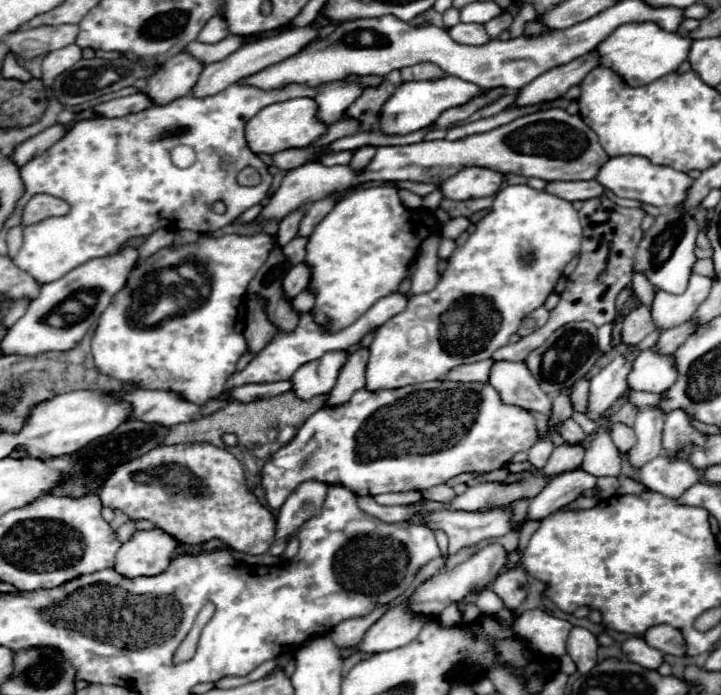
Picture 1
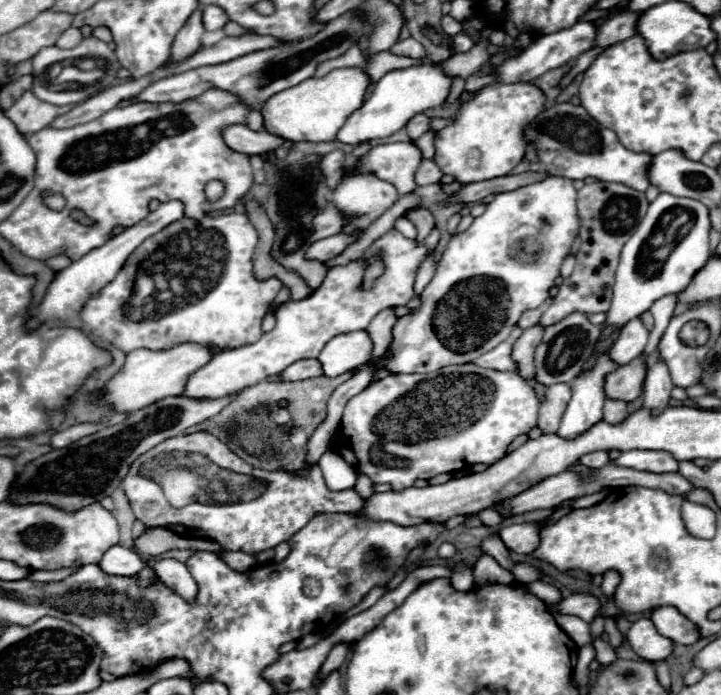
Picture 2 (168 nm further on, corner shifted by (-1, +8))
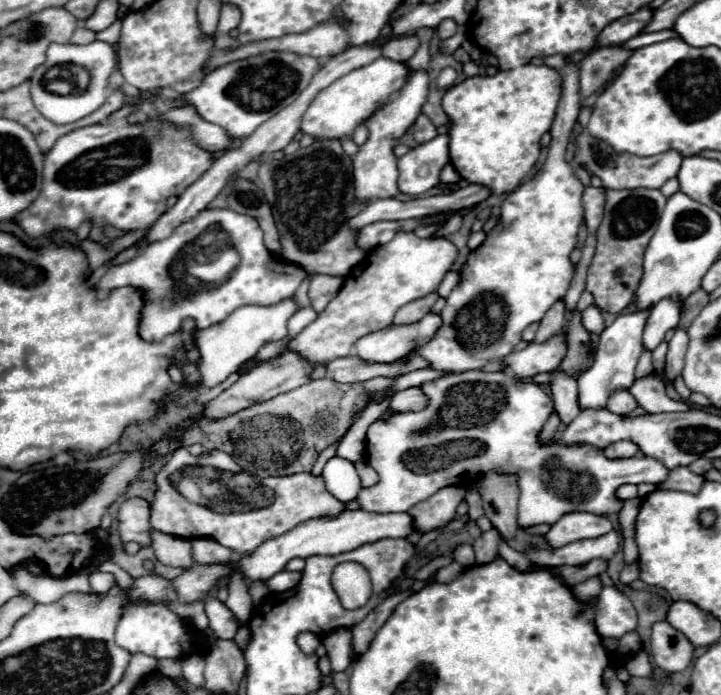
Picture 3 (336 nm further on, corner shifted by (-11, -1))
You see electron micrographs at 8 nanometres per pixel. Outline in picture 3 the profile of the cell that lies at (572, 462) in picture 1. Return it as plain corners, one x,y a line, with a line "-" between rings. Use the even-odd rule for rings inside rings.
632,310
628,314
620,314
610,326
606,326
600,334
600,346
594,358
594,364
580,374
578,378
578,402
582,408
604,408
608,402
608,396
618,388
630,388
634,378
636,362
644,350
642,334
646,326
646,318
650,314
648,310

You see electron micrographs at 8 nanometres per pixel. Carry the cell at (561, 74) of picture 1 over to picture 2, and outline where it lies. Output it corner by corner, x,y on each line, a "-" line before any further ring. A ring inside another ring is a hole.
618,13
616,17
608,19
604,25
600,25
598,29
598,41
594,45
594,49
608,49
624,39
630,39
636,35
636,19
640,13

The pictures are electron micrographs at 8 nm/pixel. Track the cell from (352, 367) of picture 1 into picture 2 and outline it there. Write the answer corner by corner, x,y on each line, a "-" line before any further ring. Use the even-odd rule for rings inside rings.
384,309
368,325
366,331
368,331
370,339
372,339
372,357
366,363
366,367
370,367
374,361
378,361
386,353
388,343
390,343
390,337
392,337
392,325
394,323
396,323
394,309

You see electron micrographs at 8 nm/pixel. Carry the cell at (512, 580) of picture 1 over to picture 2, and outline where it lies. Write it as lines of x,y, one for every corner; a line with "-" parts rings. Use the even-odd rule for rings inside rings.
498,535
486,537
486,539
482,541
482,551
484,551
486,555
494,557
494,559
500,563
500,567
504,567
506,571
512,571
512,569
514,569
514,563
512,563
512,559
508,557
510,553
508,553
508,549
504,547
504,543
498,539

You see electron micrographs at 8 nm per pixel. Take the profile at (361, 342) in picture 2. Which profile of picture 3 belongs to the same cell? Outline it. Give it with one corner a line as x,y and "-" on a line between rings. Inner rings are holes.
428,312
420,322
408,326
390,324
356,342
356,354
366,362
394,362
430,342
440,328
440,314

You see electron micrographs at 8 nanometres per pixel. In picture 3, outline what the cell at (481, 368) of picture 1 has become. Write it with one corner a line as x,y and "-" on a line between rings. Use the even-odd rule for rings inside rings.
564,330
548,338
548,342
530,342
524,350
508,354
502,362
518,376
532,378
538,372
550,372
564,358

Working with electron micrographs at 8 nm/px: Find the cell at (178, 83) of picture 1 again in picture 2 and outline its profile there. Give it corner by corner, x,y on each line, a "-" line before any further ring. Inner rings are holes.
198,9
186,21
186,25
178,31
178,35
172,43
172,55
168,59
168,65
176,65
178,61
186,61
186,57
190,57
190,53
198,53
198,49
202,49
202,33
204,33
202,11

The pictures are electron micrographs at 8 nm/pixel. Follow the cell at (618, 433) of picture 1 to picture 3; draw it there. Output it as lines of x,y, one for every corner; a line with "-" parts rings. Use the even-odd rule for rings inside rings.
614,390
608,398
608,410
614,412
614,414
620,414
620,416
626,416
630,414
634,408
636,408
636,400
632,398
630,390

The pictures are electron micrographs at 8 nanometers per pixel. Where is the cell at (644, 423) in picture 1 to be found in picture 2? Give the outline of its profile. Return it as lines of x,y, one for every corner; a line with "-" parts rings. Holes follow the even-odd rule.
658,359
656,365
648,371
644,389
642,389
642,407
644,409
666,409
670,405
670,391
674,389
666,365

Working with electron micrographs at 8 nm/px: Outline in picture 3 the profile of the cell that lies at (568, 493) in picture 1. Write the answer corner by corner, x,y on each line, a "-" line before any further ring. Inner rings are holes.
614,442
612,446
606,448
606,456
608,458
630,458
636,456
640,448
634,442

